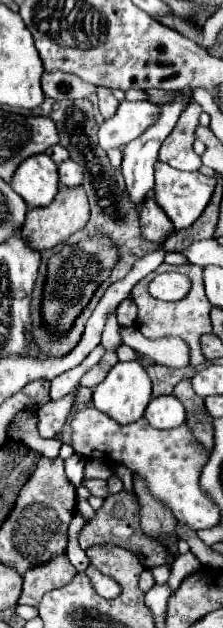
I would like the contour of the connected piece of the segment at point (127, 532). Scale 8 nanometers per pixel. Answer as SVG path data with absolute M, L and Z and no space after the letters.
M119 492L119 494L109 494L103 502L103 506L97 510L95 518L83 526L79 534L79 544L81 548L91 548L93 544L117 544L121 548L127 548L135 552L141 562L145 562L145 568L155 568L159 564L167 564L167 548L159 544L159 540L151 540L151 536L143 536L143 530L139 526L139 504L137 498L129 492Z

